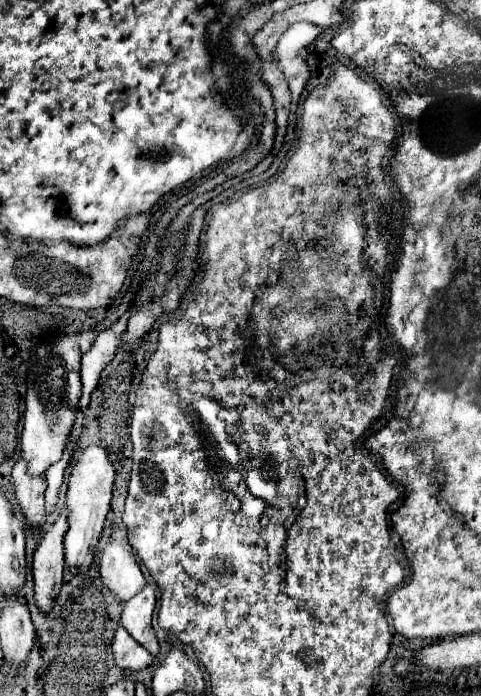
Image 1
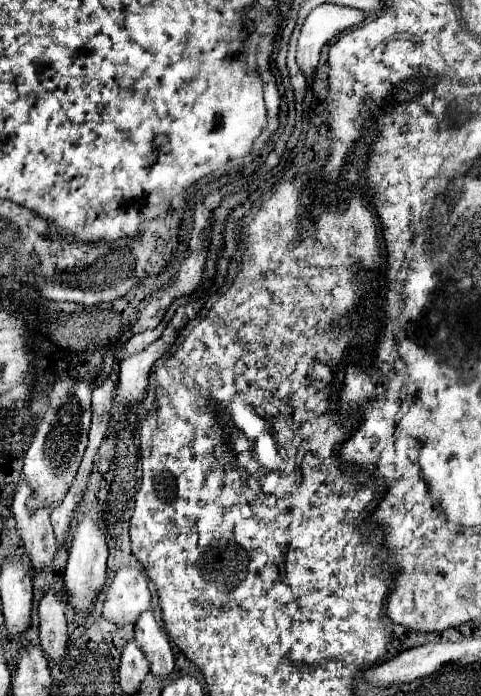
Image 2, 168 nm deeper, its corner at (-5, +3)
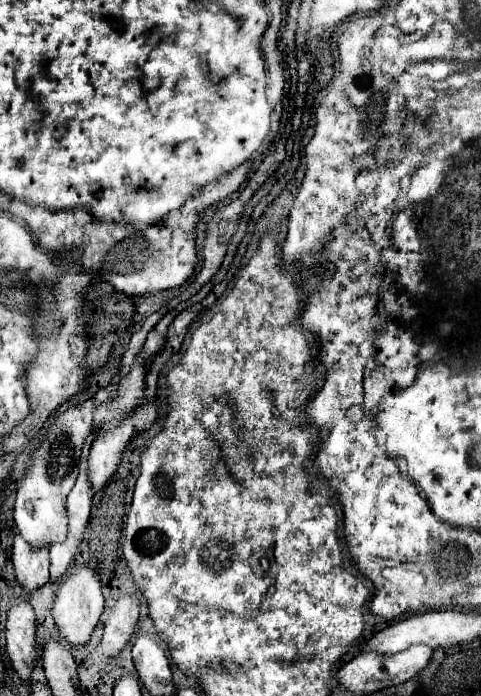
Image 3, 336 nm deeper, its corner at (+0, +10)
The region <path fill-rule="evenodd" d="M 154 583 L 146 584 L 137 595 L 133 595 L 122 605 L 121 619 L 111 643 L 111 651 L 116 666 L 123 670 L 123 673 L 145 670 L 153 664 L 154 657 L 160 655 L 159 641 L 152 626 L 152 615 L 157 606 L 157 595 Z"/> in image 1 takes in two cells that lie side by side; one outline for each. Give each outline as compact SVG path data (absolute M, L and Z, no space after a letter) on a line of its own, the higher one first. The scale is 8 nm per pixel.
M154 583L146 584L137 595L133 595L122 605L119 624L127 629L128 633L140 645L148 649L154 657L160 655L159 641L152 626L152 615L157 606L157 595Z
M119 624L111 643L111 651L116 666L123 673L145 670L153 664L154 656L148 649L132 638L126 628Z

